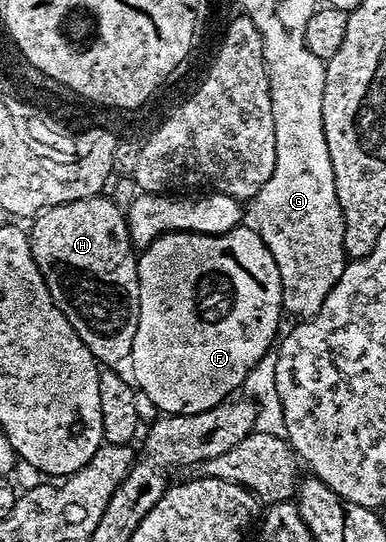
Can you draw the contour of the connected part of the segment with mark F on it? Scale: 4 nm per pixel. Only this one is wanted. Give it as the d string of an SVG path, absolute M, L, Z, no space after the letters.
M246 226L223 235L164 234L138 255L138 324L128 367L134 370L137 390L146 393L159 412L187 415L227 402L279 334L278 322L284 319L280 269L257 230Z

